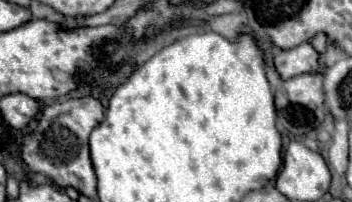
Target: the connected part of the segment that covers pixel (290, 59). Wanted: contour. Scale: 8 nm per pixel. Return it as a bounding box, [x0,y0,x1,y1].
[273,44,317,80]

